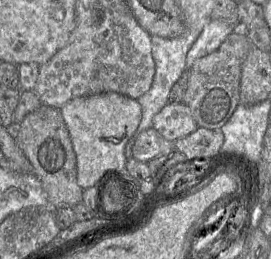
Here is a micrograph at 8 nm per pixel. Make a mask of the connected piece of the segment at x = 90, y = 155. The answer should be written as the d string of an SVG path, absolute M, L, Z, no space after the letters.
M106 92L106 93L101 93L101 94L96 94L96 95L91 95L91 96L86 96L86 97L78 97L74 98L67 103L65 103L61 109L60 112L63 116L65 125L68 129L70 139L73 145L74 152L76 154L76 169L77 169L77 183L78 185L84 190L90 187L95 186L99 181L103 182L103 185L105 187L105 181L108 178L109 175L111 174L118 174L117 172L114 171L122 171L126 169L126 162L127 162L127 156L125 153L125 147L128 141L134 136L140 122L141 122L141 117L142 117L142 110L139 102L137 99L130 98L128 96L116 93L116 92Z

